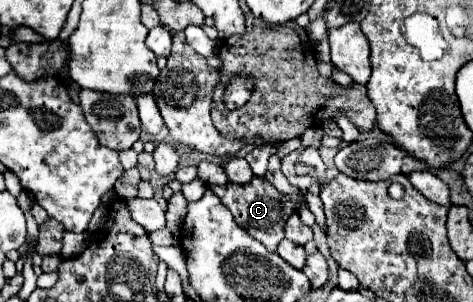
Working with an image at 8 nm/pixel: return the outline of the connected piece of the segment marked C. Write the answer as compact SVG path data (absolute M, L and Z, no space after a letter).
M258 176L246 186L228 184L228 186L212 186L212 190L220 194L222 204L230 208L240 228L244 228L252 238L260 240L270 252L276 252L276 246L284 238L284 224L296 208L292 200L288 200L286 196L280 196L280 192L276 192L276 188L272 188L272 184L268 184L266 178L258 178Z

